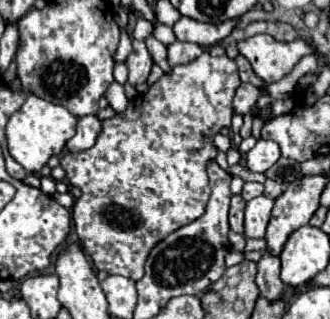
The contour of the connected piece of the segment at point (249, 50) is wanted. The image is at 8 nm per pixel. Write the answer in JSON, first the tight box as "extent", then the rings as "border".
{"extent":[236,34,314,84],"border":[[[256,34],[236,44],[238,52],[248,58],[258,78],[266,84],[278,82],[292,70],[302,56],[314,54],[314,48],[308,40],[296,38],[292,42],[280,42],[270,34]]]}

